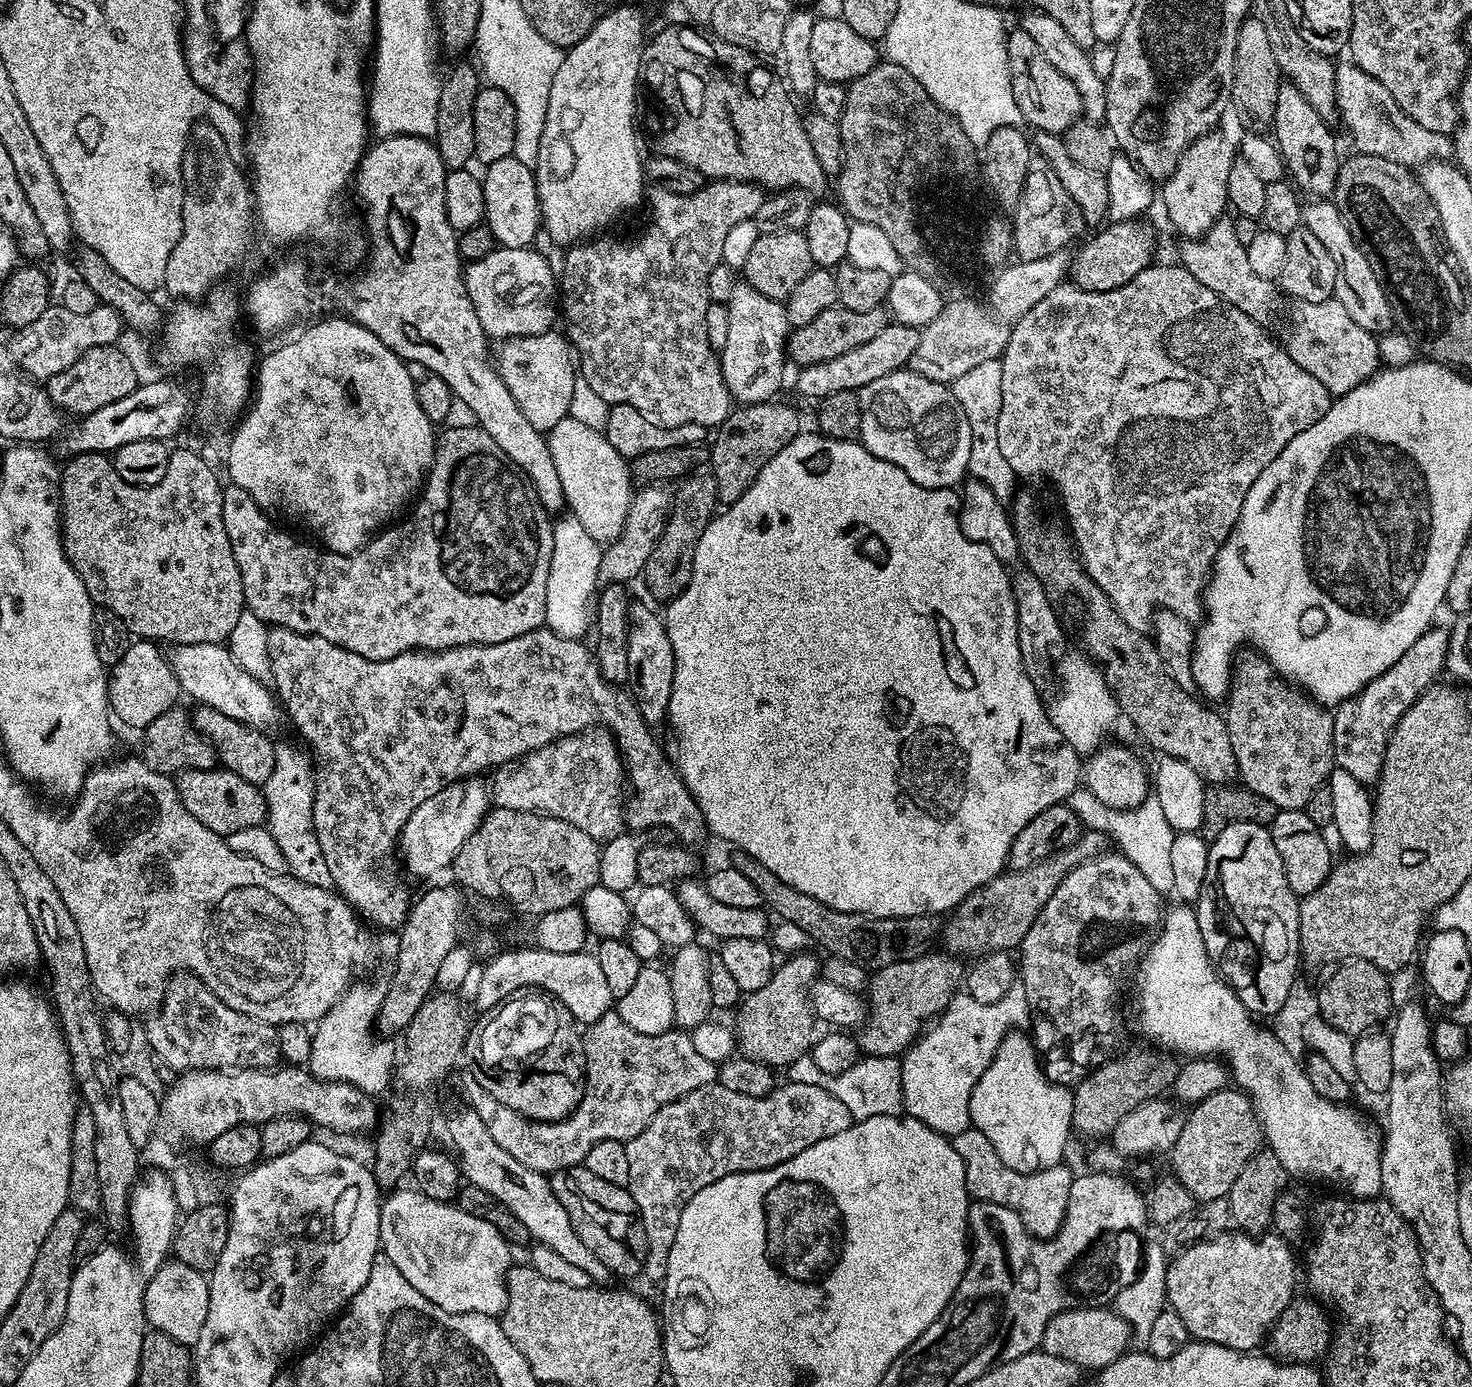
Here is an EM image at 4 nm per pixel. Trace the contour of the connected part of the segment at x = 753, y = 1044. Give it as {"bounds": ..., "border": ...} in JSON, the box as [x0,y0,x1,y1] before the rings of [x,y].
{"bounds":[734,950,818,1068],"border":[[[806,950],[793,953],[785,960],[787,961],[781,961],[777,965],[766,986],[743,997],[740,1006],[743,1011],[738,1016],[737,1024],[734,1024],[739,1051],[771,1068],[787,1068],[800,1057],[807,1055],[814,1040],[812,1032],[814,1024],[816,1025],[813,1005],[806,987],[817,977],[818,962]]]}

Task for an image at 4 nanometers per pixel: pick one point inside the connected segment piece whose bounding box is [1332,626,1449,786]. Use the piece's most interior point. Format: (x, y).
(1362, 725)

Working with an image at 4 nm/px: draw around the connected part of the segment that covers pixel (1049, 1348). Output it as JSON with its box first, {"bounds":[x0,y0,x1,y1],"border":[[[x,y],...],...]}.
{"bounds":[1042,1307,1132,1370],"border":[[[1111,1307],[1072,1308],[1069,1312],[1059,1312],[1054,1318],[1050,1318],[1044,1331],[1042,1351],[1072,1362],[1081,1370],[1099,1370],[1129,1351],[1128,1340],[1132,1339],[1132,1329],[1127,1321]]]}

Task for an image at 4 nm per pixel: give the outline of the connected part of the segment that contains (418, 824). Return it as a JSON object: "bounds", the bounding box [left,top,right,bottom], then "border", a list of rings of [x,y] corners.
{"bounds":[399,776,490,876],"border":[[[478,776],[461,778],[452,784],[448,784],[433,797],[422,802],[414,814],[403,827],[399,839],[400,852],[404,854],[407,868],[416,876],[432,876],[444,869],[447,869],[450,858],[456,856],[457,850],[465,841],[465,838],[477,828],[484,820],[490,810],[490,792],[487,783],[484,784]]]}

